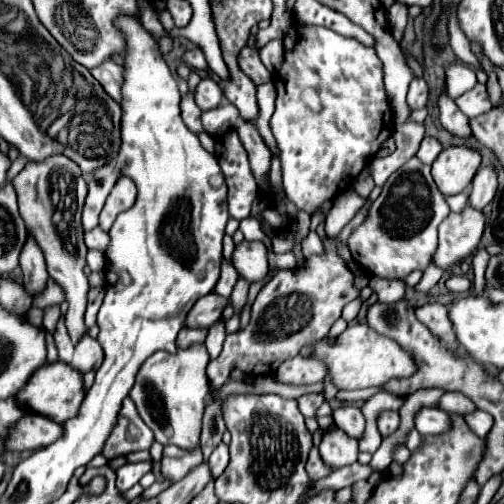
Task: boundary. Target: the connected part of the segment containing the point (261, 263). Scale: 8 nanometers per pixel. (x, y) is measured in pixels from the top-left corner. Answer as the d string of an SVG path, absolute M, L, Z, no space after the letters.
M243 241L243 243L235 245L231 263L245 281L249 281L249 283L263 281L269 273L267 247L261 241L255 241L255 243Z

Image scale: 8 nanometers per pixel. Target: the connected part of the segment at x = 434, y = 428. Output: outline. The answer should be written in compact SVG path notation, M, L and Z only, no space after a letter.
M425 407L423 411L417 411L415 415L415 429L421 435L439 435L447 431L449 427L449 413L435 409L435 407Z

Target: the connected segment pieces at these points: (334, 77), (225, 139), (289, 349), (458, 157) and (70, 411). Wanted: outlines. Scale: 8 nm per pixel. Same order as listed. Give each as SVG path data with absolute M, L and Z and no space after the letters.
M293 21L285 35L285 57L273 83L277 99L269 125L281 149L283 187L287 199L295 203L297 209L315 213L325 201L349 187L379 147L391 137L393 115L383 87L383 63L373 47L365 47L357 39L347 39L325 27Z
M223 101L219 107L203 113L203 127L215 139L215 147L217 147L215 157L217 157L219 167L223 171L225 183L229 187L229 215L241 221L241 219L249 217L249 213L251 213L253 199L257 197L257 183L255 183L255 177L251 175L251 169L249 169L247 151L239 143L239 137L235 133L237 119L239 119L239 111L235 111L235 107L231 107L231 103L227 103L227 101Z
M367 201L367 205L357 213L357 217L351 223L347 223L347 227L341 231L337 239L323 241L323 255L309 257L305 261L305 267L283 269L265 283L265 287L259 291L253 303L249 325L243 331L227 335L221 355L209 363L207 375L211 387L221 387L223 383L227 383L231 367L237 367L247 375L271 375L283 361L295 357L301 351L301 347L325 339L331 325L341 317L343 307L359 297L359 289L353 285L351 271L337 255L337 241L347 241L351 227L365 219L369 205L371 203Z
M451 145L433 161L433 179L443 195L465 191L481 165L481 153L471 147Z
M55 361L41 365L23 385L23 391L15 395L15 399L23 409L31 413L49 417L55 423L65 423L67 419L71 419L71 415L75 415L75 411L79 411L79 403L83 401L83 395L85 395L83 375L79 375L79 371L75 371L71 365L63 361Z

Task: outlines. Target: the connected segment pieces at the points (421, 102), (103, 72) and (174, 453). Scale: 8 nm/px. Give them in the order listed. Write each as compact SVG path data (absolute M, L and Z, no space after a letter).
M415 77L411 83L409 83L409 93L407 93L407 105L411 109L421 109L425 107L427 103L427 83L421 79L421 77Z
M107 59L95 69L91 69L91 75L101 83L101 87L107 91L109 97L113 97L117 103L121 99L121 83L123 83L123 67L115 61Z
M169 445L163 449L161 459L161 473L169 483L175 483L183 479L193 467L203 463L201 451L183 451L183 449L171 449Z

